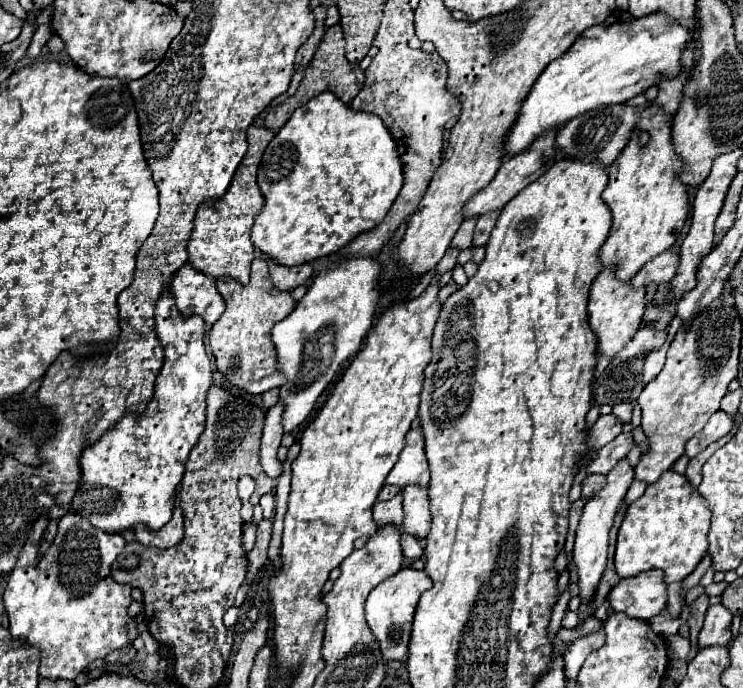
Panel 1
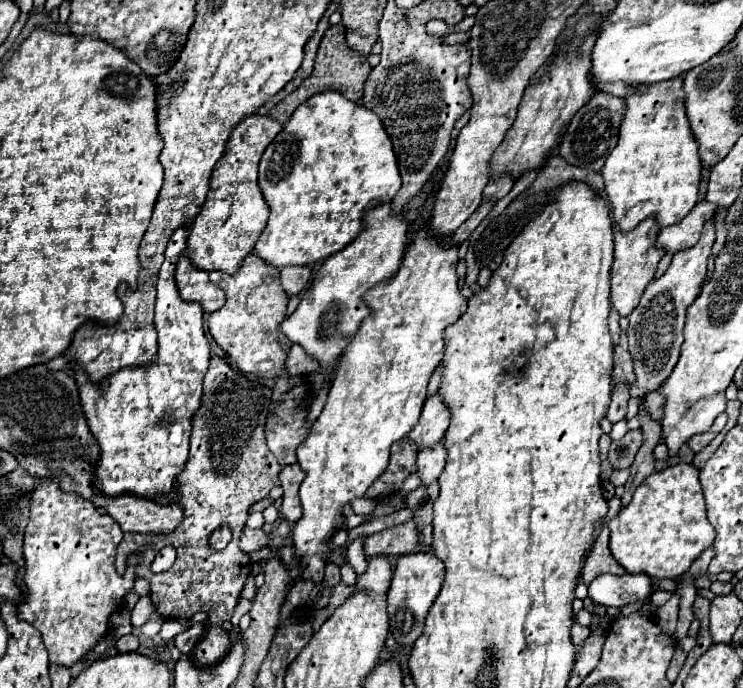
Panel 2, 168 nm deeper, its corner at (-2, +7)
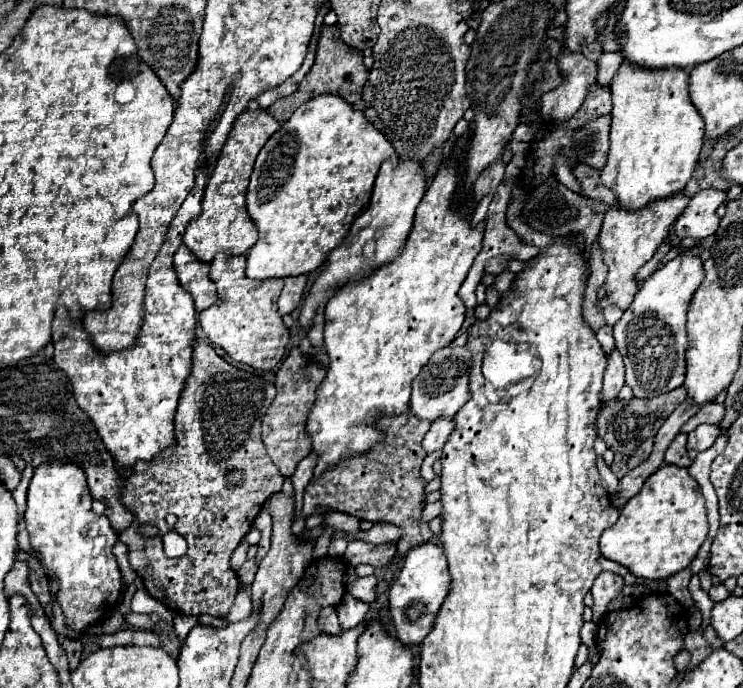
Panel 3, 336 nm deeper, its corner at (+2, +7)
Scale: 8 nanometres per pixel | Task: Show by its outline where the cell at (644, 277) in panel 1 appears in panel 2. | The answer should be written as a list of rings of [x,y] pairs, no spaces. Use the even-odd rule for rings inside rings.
[[[706,200],[698,202],[682,222],[676,222],[676,226],[668,226],[668,230],[660,230],[658,246],[670,252],[690,248],[700,240],[702,226],[714,216],[716,208],[718,206],[712,202],[706,202]]]

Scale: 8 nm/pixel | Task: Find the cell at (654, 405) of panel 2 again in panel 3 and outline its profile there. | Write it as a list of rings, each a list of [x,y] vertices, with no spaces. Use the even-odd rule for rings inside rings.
[[[676,388],[668,394],[662,394],[662,396],[656,396],[656,398],[632,398],[630,402],[608,402],[608,404],[602,404],[602,410],[598,414],[598,422],[596,422],[596,430],[598,430],[598,436],[606,442],[606,446],[610,446],[612,450],[616,450],[614,454],[614,462],[610,466],[610,470],[622,478],[626,472],[628,472],[628,466],[626,466],[626,458],[630,452],[636,450],[636,446],[640,442],[644,442],[646,438],[652,438],[656,436],[658,428],[664,424],[664,420],[674,412],[674,408],[678,404],[684,402],[684,388]]]

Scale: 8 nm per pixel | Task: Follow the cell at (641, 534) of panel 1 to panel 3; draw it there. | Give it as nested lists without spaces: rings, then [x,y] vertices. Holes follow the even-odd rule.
[[[662,464],[660,470],[644,482],[642,490],[624,504],[618,522],[602,532],[600,552],[608,560],[626,566],[638,578],[666,580],[688,568],[706,536],[706,504],[698,482],[686,468]]]

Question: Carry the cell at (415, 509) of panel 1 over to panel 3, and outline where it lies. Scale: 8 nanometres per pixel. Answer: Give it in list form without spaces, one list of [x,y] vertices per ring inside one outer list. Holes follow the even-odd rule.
[[[442,420],[442,422],[434,422],[432,428],[426,432],[424,440],[422,440],[422,448],[426,454],[432,454],[436,450],[440,450],[448,438],[452,430],[452,420]]]

